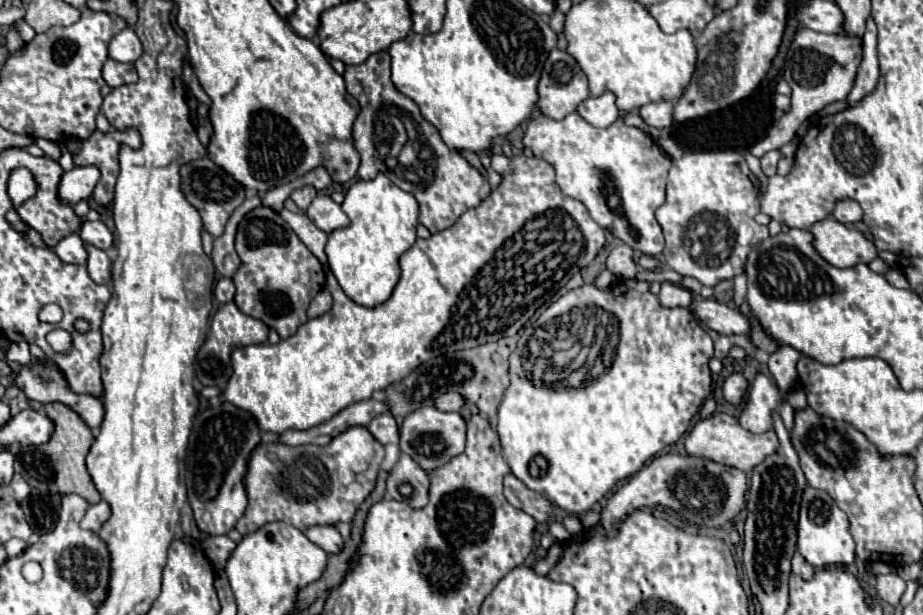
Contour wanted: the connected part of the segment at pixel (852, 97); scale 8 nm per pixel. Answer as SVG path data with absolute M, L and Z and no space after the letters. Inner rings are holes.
M870 17L866 23L866 33L864 33L864 55L862 55L862 63L858 69L858 79L854 83L854 89L848 95L848 105L854 107L860 99L864 99L866 95L870 95L876 89L878 83L878 55L876 55L876 25L874 19Z

